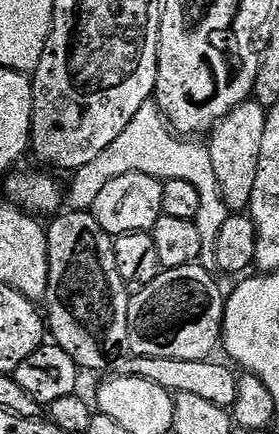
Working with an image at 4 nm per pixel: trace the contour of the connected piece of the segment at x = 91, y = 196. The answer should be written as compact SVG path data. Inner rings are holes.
M147 107L136 111L136 115L130 120L126 131L111 143L108 155L95 156L93 161L87 161L73 174L74 182L70 185L70 193L65 198L64 205L70 211L86 211L91 208L104 189L104 183L124 175L125 173L143 173L149 177L169 179L171 177L184 177L194 179L199 176L200 168L194 161L182 157L178 162L170 161L170 152L174 149L173 132L166 133L168 122L157 108Z

